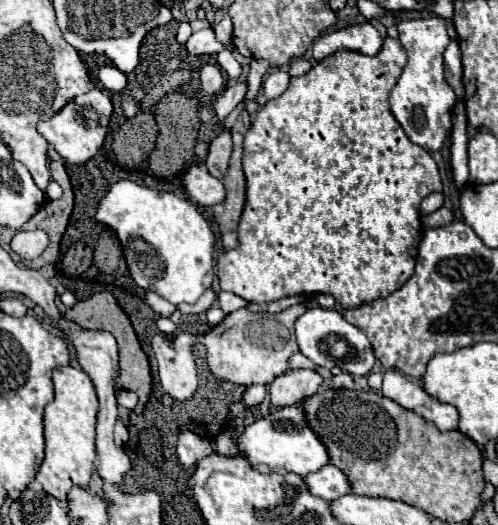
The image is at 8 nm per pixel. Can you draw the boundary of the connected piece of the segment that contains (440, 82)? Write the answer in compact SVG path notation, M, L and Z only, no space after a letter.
M417 18L403 20L397 24L399 40L407 50L407 66L391 90L389 104L397 122L403 126L409 140L427 152L435 152L443 146L451 132L451 110L455 94L445 82L443 74L443 52L449 44L449 34L443 18Z

